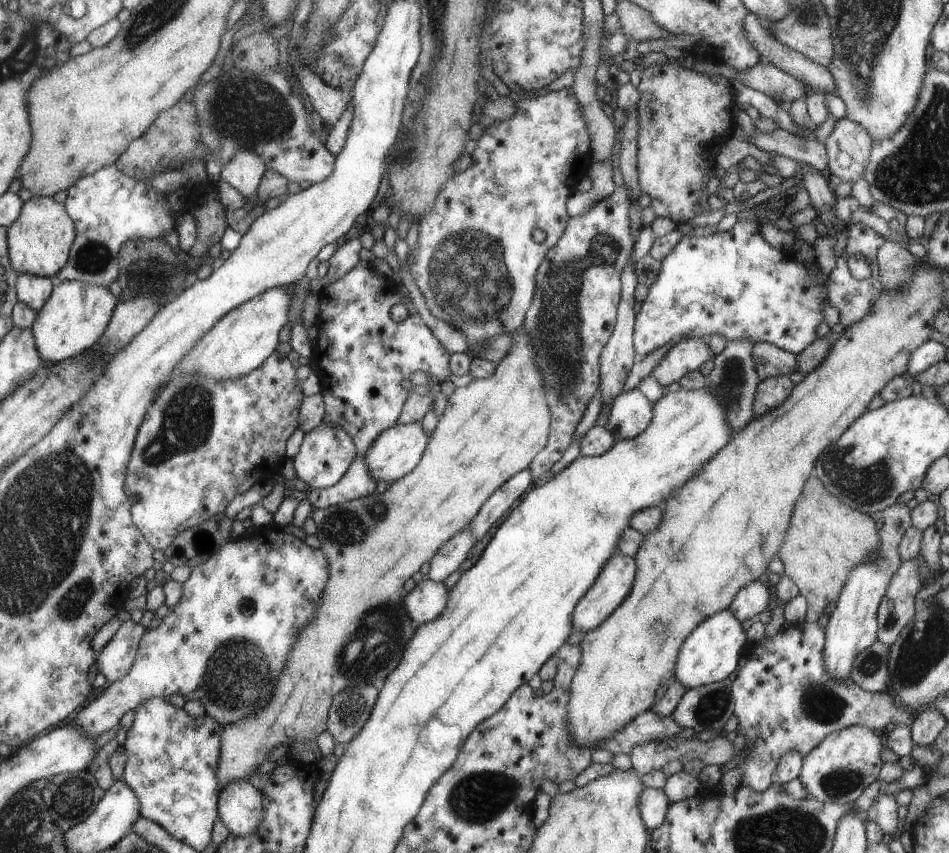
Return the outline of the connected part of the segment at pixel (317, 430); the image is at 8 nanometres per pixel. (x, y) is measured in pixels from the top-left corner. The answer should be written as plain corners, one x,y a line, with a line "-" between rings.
319,423
309,432
304,433
298,452
292,459
295,474
311,489
324,489
333,486
354,460
354,443
341,427

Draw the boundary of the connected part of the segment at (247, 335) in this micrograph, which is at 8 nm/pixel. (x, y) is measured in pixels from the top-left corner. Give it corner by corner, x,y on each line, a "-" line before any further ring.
286,286
273,287
255,295
253,299
246,300
229,312
226,312
213,328
198,340
197,344
183,357
181,362
173,368
167,382
178,375
189,375
197,372
199,375
213,377
216,381
227,379
236,379
240,376
249,374
254,368
257,368
271,353
275,351
277,344
277,333
285,324
287,310
290,304
291,292

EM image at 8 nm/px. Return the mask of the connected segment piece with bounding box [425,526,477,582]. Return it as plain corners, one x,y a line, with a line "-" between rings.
467,526
462,528
461,531
451,537
451,540
447,540
447,544
443,544
443,548
439,548
439,556
431,558
425,578
441,582
449,574
457,571
459,564
467,558
474,542
477,540

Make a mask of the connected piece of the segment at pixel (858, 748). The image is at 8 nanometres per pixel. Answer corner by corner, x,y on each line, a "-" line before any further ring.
851,725
830,732
821,743
802,758
799,780
807,799
819,802
853,803
875,782
881,768
881,742
871,729

